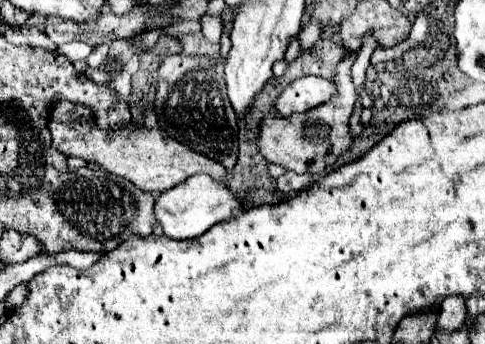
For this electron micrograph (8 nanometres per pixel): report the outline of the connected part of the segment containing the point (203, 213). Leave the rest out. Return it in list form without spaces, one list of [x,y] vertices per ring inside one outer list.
[[[196,174],[186,182],[166,190],[154,204],[154,216],[168,238],[190,240],[202,236],[214,224],[228,220],[234,208],[240,208],[240,202],[234,198],[234,194],[228,190],[226,184],[210,180],[206,178],[206,174]]]

